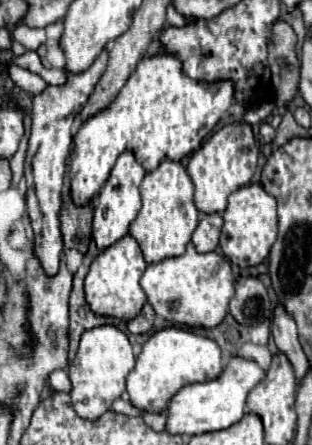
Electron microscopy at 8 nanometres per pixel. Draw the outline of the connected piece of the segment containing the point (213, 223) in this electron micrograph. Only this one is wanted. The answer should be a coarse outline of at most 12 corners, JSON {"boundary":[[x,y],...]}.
{"boundary":[[202,215],[192,243],[200,253],[218,247],[222,215]]}

